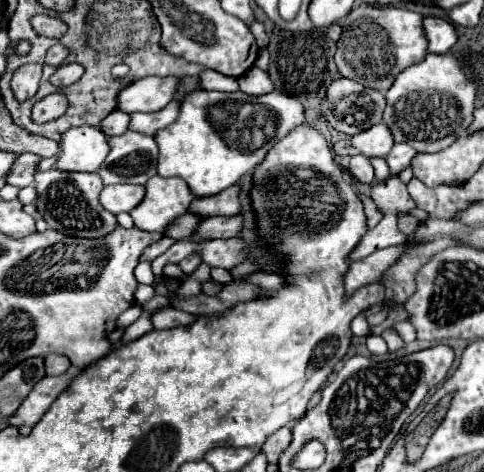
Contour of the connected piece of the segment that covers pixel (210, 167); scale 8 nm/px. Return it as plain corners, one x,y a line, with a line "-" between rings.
192,91
182,101
182,111
180,111
178,121
154,135
160,147
158,175
182,177
188,183
194,197
218,195
220,191
234,185
242,175
252,171
258,163
262,163
266,153
302,121
304,121
302,103
298,103
298,99
290,99
288,95
278,95
278,91
260,95
260,97
250,97
242,91
236,91
236,93

